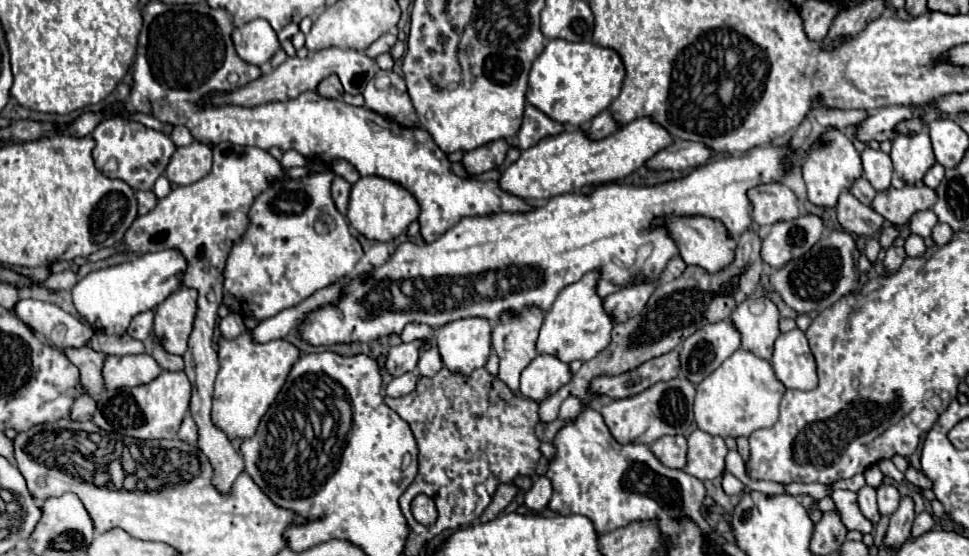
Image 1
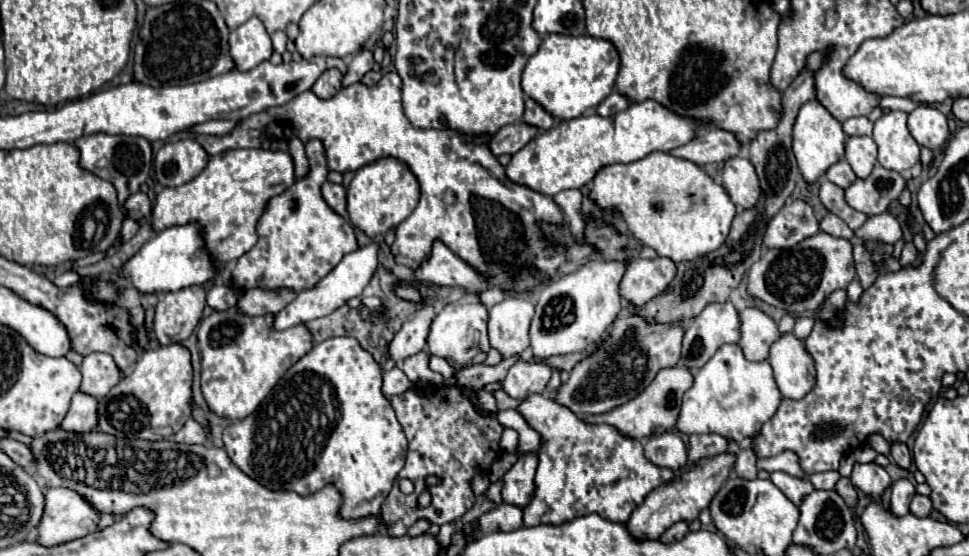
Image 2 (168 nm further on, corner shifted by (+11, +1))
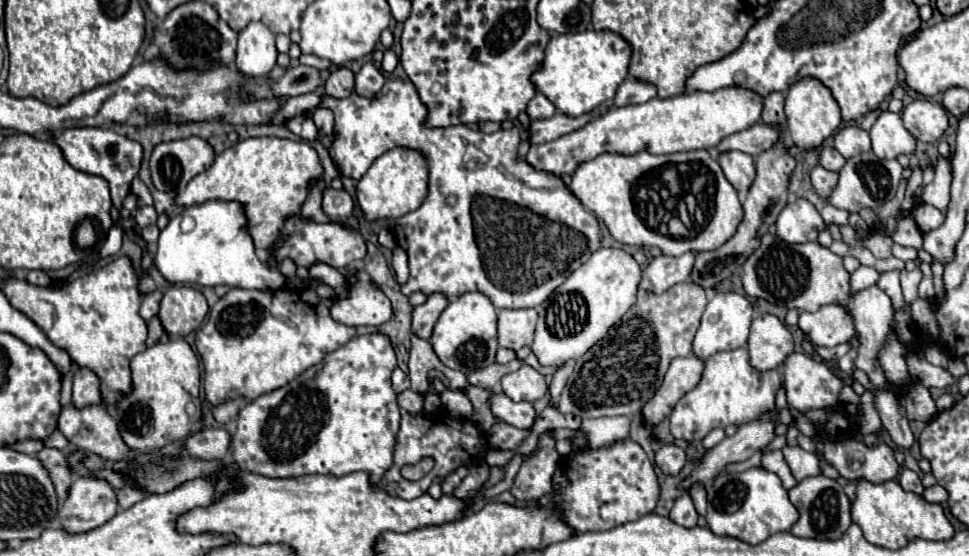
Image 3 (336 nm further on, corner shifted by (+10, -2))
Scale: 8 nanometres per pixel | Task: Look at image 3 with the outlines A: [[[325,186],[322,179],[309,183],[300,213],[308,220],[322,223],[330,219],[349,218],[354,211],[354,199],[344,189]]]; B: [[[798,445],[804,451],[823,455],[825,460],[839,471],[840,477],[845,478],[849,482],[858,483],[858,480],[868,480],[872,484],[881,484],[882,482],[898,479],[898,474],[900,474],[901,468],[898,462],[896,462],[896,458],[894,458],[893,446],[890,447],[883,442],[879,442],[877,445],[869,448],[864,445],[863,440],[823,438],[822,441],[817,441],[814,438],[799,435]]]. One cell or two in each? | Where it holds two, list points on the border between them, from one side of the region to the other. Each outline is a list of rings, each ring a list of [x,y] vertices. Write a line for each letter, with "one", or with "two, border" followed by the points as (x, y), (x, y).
A: two, border (325, 187), (321, 192), (321, 206), (323, 212), (330, 218)
B: one

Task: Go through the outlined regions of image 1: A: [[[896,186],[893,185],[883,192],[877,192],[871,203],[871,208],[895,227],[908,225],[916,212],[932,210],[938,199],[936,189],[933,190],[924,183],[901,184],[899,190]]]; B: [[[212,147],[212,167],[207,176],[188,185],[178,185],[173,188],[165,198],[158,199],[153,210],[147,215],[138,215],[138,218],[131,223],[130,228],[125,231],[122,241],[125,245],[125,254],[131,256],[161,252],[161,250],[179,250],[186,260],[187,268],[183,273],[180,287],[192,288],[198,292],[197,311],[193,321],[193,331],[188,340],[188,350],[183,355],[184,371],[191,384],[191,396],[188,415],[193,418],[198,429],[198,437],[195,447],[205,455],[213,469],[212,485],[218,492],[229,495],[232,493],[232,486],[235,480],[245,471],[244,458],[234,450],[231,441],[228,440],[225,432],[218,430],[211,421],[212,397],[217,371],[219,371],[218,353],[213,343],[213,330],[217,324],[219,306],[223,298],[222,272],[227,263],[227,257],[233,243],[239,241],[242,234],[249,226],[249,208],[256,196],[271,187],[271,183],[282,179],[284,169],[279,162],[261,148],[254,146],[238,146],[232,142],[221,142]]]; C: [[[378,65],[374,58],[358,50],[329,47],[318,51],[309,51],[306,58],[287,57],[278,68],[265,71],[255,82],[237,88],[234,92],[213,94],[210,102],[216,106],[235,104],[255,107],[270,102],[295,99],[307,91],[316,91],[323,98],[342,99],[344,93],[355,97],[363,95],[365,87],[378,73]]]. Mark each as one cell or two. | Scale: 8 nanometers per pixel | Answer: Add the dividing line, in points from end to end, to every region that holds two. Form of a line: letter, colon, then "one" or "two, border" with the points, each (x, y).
A: one
B: one
C: two, border (316, 90), (315, 87), (325, 77), (334, 74), (338, 78), (344, 92)

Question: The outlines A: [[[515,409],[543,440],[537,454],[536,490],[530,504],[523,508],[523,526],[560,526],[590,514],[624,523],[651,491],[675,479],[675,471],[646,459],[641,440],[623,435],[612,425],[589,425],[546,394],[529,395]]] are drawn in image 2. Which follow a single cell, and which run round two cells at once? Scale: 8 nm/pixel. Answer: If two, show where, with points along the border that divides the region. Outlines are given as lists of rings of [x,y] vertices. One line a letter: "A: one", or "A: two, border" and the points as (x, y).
A: one

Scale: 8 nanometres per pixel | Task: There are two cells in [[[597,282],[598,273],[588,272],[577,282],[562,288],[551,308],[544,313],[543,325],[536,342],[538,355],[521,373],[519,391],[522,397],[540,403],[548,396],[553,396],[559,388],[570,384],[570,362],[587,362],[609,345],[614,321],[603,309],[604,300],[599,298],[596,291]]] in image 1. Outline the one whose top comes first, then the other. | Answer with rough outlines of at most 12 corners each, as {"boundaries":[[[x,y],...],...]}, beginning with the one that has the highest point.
{"boundaries":[[[590,271],[544,313],[538,355],[587,362],[614,321]],[[537,355],[520,395],[540,403],[570,384],[569,363]]]}

